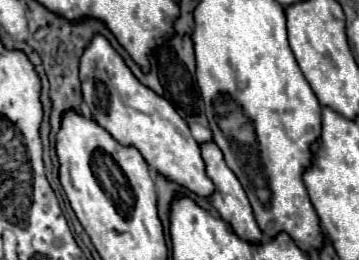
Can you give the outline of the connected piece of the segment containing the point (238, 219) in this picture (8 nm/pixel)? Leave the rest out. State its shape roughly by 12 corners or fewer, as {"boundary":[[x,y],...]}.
{"boundary":[[213,140],[201,144],[211,204],[235,234],[263,238],[249,198]]}

